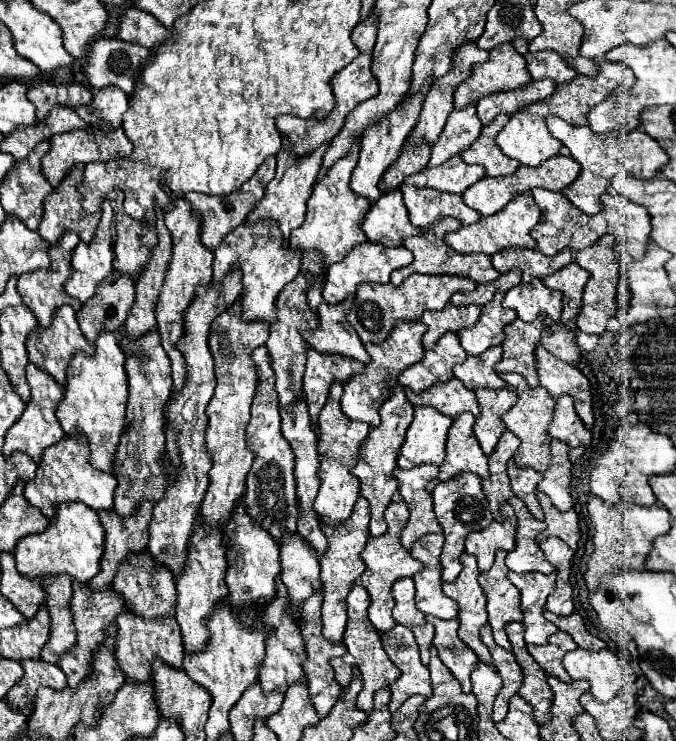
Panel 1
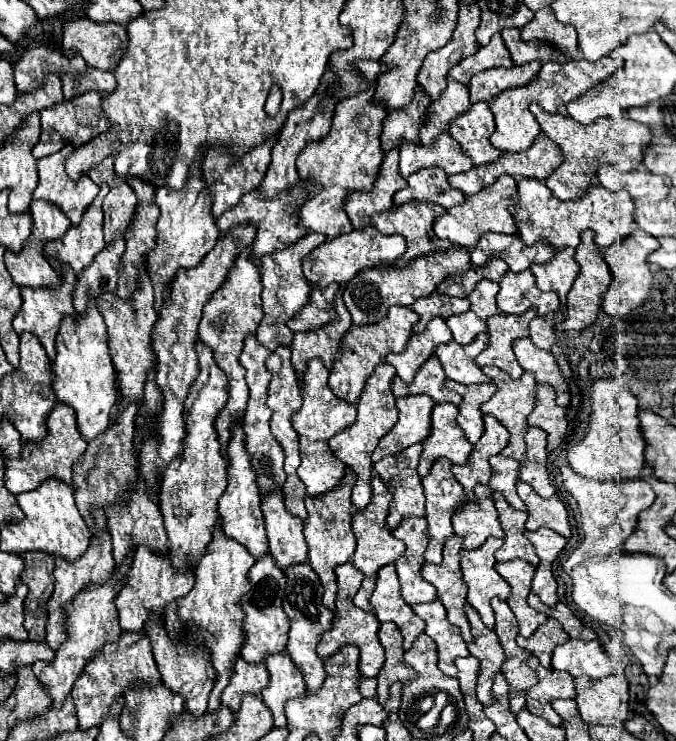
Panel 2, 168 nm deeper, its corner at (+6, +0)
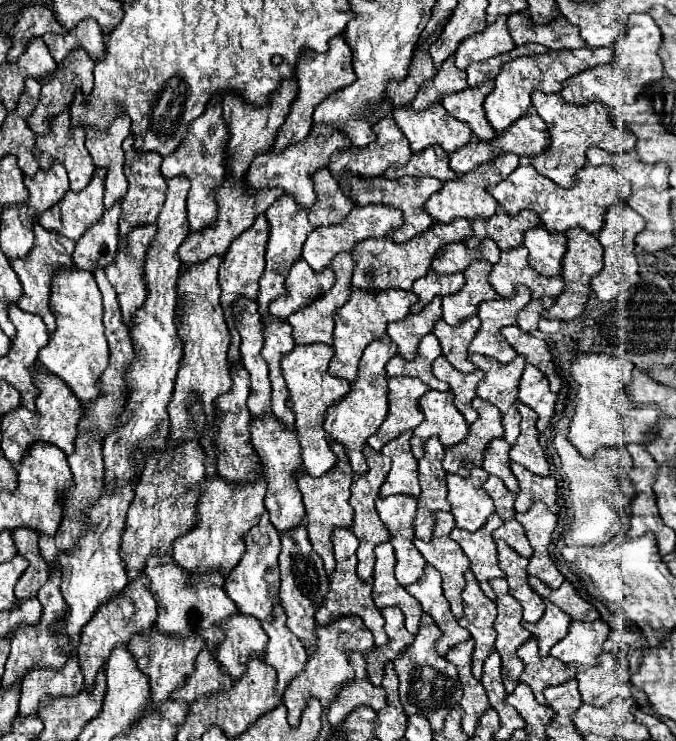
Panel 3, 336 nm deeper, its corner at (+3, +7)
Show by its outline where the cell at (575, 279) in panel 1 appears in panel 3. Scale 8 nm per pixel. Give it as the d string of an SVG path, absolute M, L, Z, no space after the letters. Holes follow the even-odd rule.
M546 228L528 230L524 236L524 246L530 250L530 266L546 276L562 276L562 256L566 254L566 236L552 234Z

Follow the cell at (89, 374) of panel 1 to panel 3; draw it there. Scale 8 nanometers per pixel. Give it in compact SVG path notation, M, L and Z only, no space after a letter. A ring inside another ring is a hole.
M70 268L70 272L60 270L58 276L54 276L50 310L56 316L56 332L38 352L38 360L50 374L62 378L82 404L88 404L90 400L98 398L98 376L102 376L106 364L110 362L108 342L102 326L102 294L92 272L78 268Z

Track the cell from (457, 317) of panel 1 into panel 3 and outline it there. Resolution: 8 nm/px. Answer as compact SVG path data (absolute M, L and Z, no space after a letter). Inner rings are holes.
M430 270L424 278L418 278L412 286L412 292L418 296L418 302L412 306L412 314L420 312L434 296L450 296L454 292L460 292L464 284L464 274L452 274L452 276L442 276Z

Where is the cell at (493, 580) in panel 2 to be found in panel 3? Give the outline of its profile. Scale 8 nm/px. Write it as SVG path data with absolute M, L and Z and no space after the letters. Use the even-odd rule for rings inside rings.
M494 514L494 516L490 516L486 528L480 528L478 532L466 532L466 530L460 530L460 528L454 528L450 532L452 540L456 540L462 546L464 554L468 556L470 570L474 572L482 592L492 602L496 602L496 596L494 596L494 590L490 588L490 580L506 578L506 574L498 566L496 542L492 538L492 532L498 528L498 524L502 524L502 520L500 520L498 514Z

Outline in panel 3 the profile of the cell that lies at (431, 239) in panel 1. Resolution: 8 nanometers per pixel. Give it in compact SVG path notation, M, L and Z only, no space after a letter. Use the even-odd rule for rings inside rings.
M346 176L350 186L352 186L352 196L356 198L356 204L360 206L368 206L368 204L384 204L390 208L398 208L404 214L404 228L402 232L396 230L390 234L390 238L398 244L406 244L408 240L412 240L414 236L430 230L430 226L434 224L434 220L430 218L430 214L426 212L424 204L426 200L442 190L442 182L434 180L434 178L412 178L412 176L404 176L400 180L386 180L386 178L376 178L376 180L358 180L354 176Z

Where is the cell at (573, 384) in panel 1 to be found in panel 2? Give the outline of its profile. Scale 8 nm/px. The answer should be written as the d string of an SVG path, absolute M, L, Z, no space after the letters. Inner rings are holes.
M521 337L521 339L515 339L513 341L513 353L519 361L519 365L525 369L525 371L533 371L535 375L535 381L537 383L549 383L555 393L557 393L557 403L561 407L567 407L569 405L569 387L555 363L555 357L549 353L549 351L543 351L543 349L537 349L531 339L527 337Z

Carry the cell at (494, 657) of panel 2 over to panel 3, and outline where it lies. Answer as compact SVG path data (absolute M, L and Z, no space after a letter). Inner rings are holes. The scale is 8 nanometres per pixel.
M470 570L464 576L466 576L466 588L462 592L464 618L460 620L460 626L464 626L476 642L474 656L472 656L472 674L474 674L474 678L480 680L482 664L484 664L486 656L490 656L490 652L494 652L496 632L494 632L492 624L496 620L496 604L480 592L478 582L474 580L474 574Z

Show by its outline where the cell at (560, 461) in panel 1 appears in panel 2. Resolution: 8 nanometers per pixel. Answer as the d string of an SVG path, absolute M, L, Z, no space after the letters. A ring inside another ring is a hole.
M527 427L525 459L519 463L519 479L529 483L541 497L551 497L555 493L549 473L547 473L547 441L545 431L539 427Z

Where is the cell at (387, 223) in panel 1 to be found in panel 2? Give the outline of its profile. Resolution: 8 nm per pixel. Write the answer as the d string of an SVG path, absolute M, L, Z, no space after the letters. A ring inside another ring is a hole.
M399 149L385 153L379 167L379 175L371 191L349 191L343 203L347 217L355 229L363 229L371 223L371 215L379 211L389 211L393 207L393 193L403 189L405 179L399 173Z

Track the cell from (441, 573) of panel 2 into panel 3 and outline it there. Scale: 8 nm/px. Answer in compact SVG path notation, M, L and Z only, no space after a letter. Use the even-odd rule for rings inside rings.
M438 512L432 540L422 542L416 538L414 546L420 550L424 560L442 574L444 596L450 602L452 614L460 620L464 614L460 594L466 584L464 574L466 574L466 570L470 570L470 564L468 564L470 560L466 558L462 548L458 548L458 544L450 538L450 532L454 528L456 528L454 516L450 512Z

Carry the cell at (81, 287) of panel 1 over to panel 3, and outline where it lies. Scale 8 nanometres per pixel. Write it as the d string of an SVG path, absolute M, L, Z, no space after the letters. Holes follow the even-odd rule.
M96 168L92 182L78 194L68 192L56 208L48 210L44 218L48 220L50 230L60 232L70 240L78 240L90 226L94 226L104 216L104 168Z

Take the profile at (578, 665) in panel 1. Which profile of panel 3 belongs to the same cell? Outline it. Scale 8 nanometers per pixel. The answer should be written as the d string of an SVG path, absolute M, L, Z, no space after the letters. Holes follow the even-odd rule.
M602 620L596 622L570 622L570 630L564 640L556 642L550 650L550 656L570 664L598 664L598 656L604 652L604 640L608 636L608 624Z

